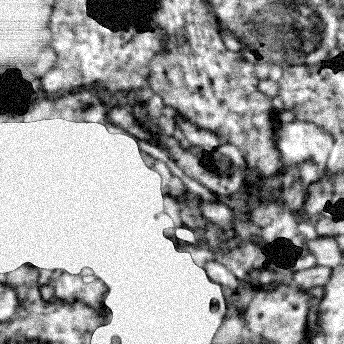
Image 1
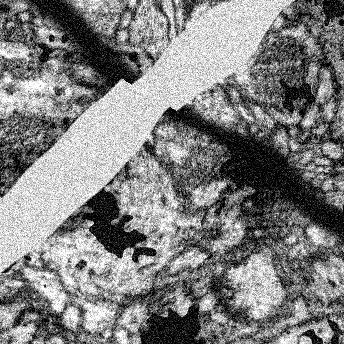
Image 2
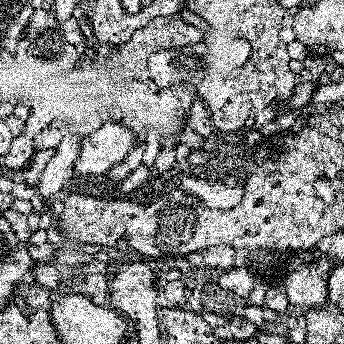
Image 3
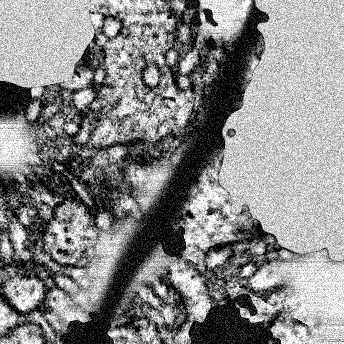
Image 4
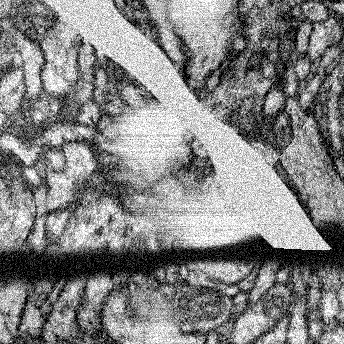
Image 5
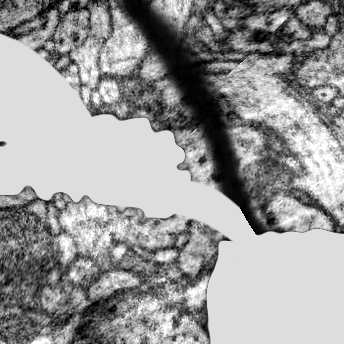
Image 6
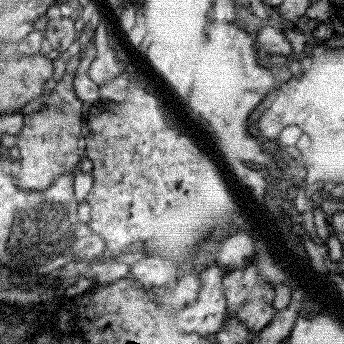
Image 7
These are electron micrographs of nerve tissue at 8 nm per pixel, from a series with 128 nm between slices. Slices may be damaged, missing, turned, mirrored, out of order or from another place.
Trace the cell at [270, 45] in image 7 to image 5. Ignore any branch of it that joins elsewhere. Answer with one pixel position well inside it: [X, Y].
[330, 33]

